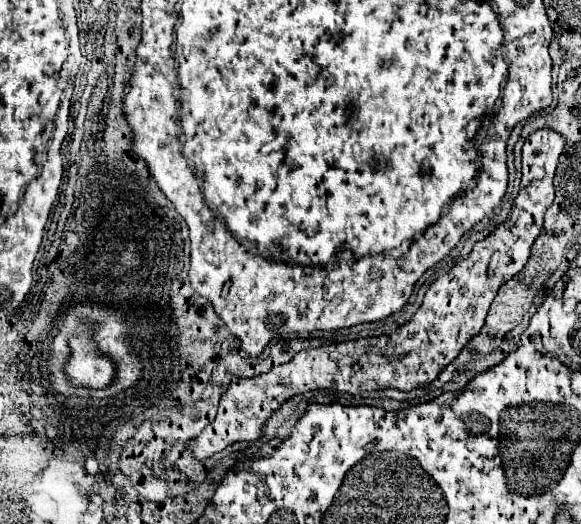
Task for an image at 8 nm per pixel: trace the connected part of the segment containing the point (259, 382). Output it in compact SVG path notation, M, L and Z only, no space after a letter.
M541 128L525 140L521 188L509 212L509 222L501 222L487 238L475 242L465 260L457 262L447 274L437 278L427 288L421 308L409 322L391 334L301 350L291 362L275 366L267 374L253 378L233 378L227 392L221 396L215 422L191 442L193 454L203 460L215 452L221 452L227 444L259 438L271 412L291 396L307 390L329 388L337 392L359 394L367 390L397 388L409 392L417 386L427 386L433 382L439 370L451 364L465 344L483 328L497 290L527 264L529 248L543 228L543 214L555 198L553 176L563 146L565 140L561 134L549 128Z

